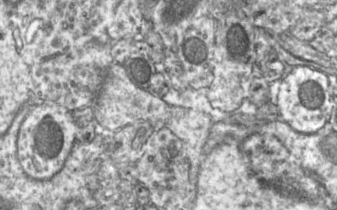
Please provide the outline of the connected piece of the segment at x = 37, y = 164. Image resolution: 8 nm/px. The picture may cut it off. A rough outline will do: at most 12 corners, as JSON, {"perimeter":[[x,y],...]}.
{"perimeter":[[41,103],[23,120],[17,157],[48,180],[76,141],[72,112]]}

